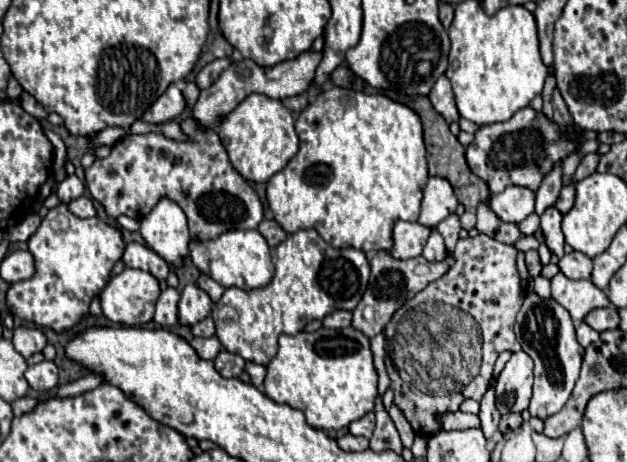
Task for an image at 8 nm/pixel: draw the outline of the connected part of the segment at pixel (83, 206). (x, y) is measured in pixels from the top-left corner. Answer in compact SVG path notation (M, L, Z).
M81 196L81 198L71 200L71 202L67 204L67 208L69 208L75 216L79 216L79 218L91 218L91 216L97 214L95 208L93 208L93 202L91 202L87 196Z

